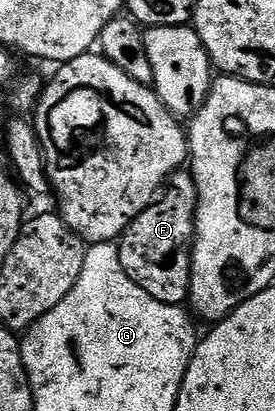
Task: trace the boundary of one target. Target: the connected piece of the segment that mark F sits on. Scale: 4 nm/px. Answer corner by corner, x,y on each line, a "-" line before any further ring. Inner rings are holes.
178,171
169,178
164,192
154,200
153,204
147,206
121,234
117,250
119,259
123,263
123,271
127,271
130,279
139,283
139,287
143,287
147,295
159,299
159,303
184,306
189,300
189,271
193,252
193,235
196,231
196,189
193,175
189,171

